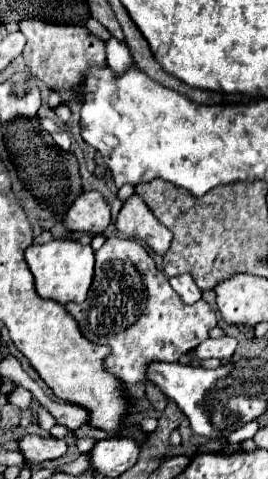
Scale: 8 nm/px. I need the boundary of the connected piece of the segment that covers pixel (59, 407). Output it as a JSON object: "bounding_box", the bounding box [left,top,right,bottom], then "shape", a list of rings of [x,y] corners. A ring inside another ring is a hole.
{"bounding_box":[27,382,89,430],"shape":[[[33,382],[27,390],[33,394],[33,398],[35,398],[39,404],[43,404],[43,406],[53,414],[55,422],[61,424],[61,426],[65,426],[67,430],[75,430],[75,428],[79,428],[81,424],[87,424],[87,422],[89,422],[89,414],[87,414],[81,406],[67,404],[67,402],[51,402],[51,400],[45,396],[45,392],[43,392],[35,382]]]}

